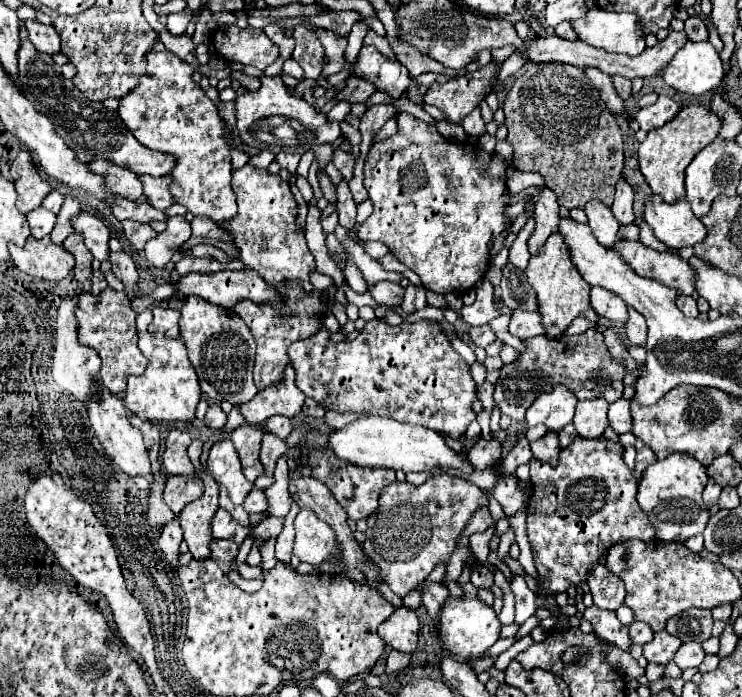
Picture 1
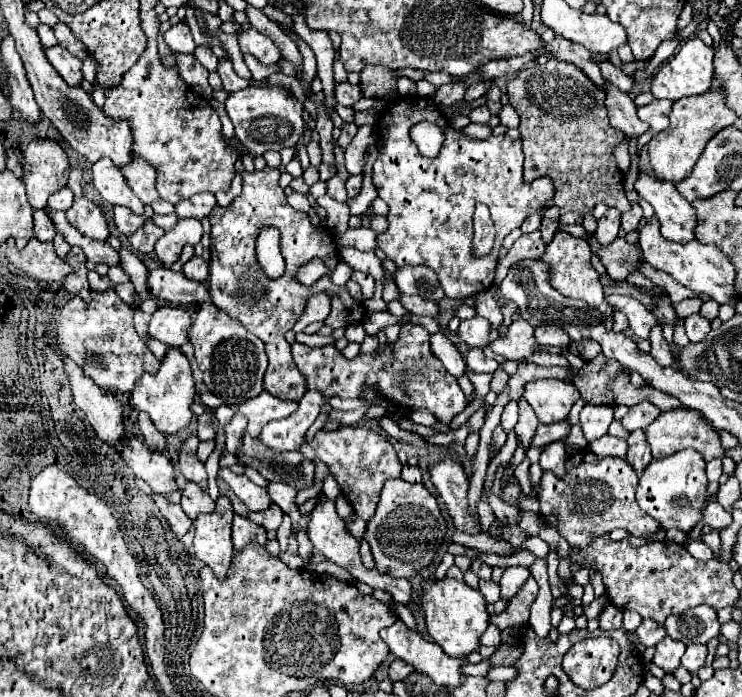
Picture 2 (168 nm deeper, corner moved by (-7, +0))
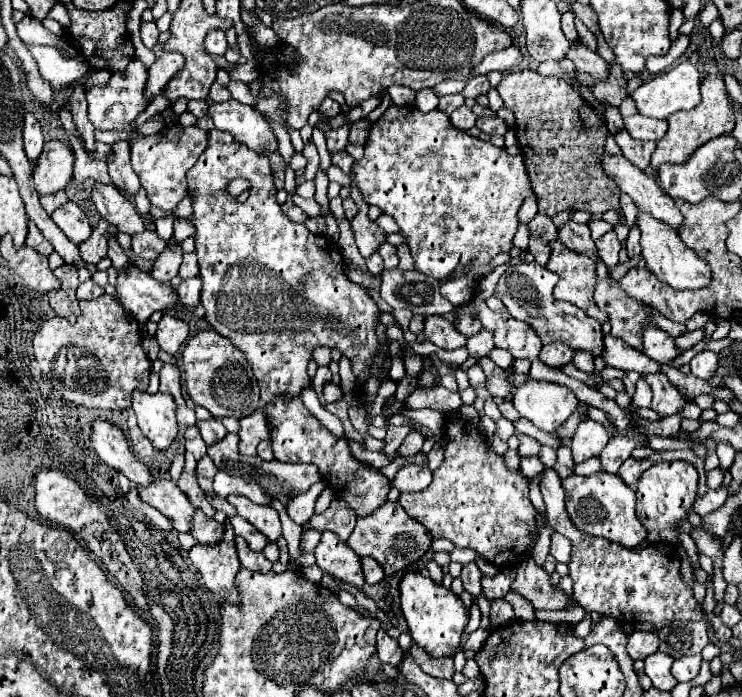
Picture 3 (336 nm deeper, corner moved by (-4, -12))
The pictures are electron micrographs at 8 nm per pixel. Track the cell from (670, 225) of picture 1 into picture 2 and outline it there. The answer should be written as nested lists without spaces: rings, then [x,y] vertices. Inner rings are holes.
[[[641,172],[635,180],[635,190],[655,208],[655,216],[661,222],[661,234],[667,240],[687,242],[695,238],[695,208],[677,192],[671,182]]]

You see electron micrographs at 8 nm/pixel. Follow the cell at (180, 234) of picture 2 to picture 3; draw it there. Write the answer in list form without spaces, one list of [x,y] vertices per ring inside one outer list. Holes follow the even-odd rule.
[[[180,244],[166,246],[166,250],[154,260],[154,266],[152,266],[150,274],[162,284],[170,284],[170,280],[178,274],[180,264],[182,264],[182,248],[180,248]]]

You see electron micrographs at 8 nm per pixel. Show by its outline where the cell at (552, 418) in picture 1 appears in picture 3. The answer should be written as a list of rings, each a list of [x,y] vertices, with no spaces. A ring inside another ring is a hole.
[[[528,380],[524,386],[516,388],[512,404],[520,416],[528,418],[536,428],[556,432],[576,412],[580,402],[566,386]]]

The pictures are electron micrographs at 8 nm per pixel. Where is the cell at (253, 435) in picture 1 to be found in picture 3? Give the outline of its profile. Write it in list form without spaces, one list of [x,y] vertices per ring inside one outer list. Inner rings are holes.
[[[220,420],[198,422],[196,426],[198,426],[198,430],[200,430],[200,436],[202,436],[202,440],[204,440],[208,446],[216,444],[216,440],[220,440],[220,438],[224,438],[224,436],[228,434],[228,430],[222,426],[222,422],[220,422]]]

